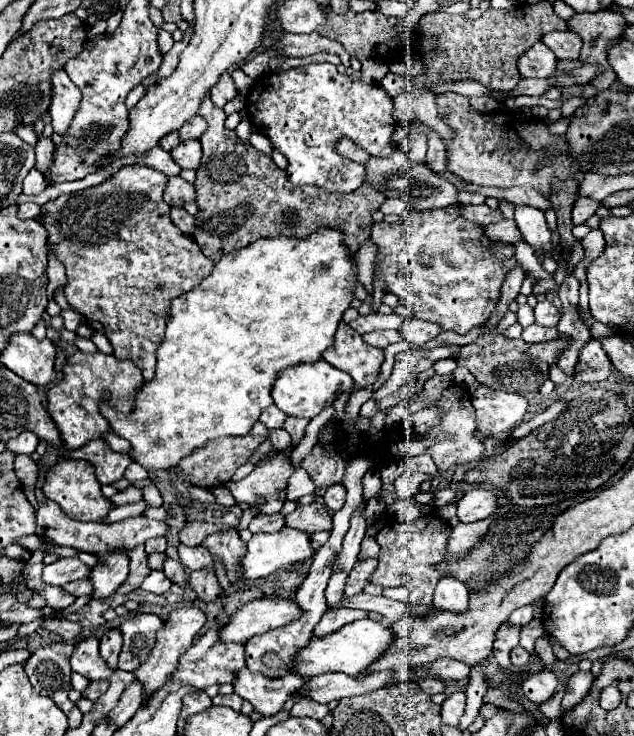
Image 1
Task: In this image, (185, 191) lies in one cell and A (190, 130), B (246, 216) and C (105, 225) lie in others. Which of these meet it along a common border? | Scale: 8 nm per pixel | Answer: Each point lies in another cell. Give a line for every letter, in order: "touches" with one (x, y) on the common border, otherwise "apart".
A: apart
B: touches (196, 191)
C: touches (164, 192)

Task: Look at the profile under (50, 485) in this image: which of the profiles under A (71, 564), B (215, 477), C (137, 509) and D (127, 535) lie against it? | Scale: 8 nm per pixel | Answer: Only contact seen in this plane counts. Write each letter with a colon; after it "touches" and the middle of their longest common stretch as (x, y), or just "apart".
A: apart
B: apart
C: touches (108, 515)
D: touches (70, 516)

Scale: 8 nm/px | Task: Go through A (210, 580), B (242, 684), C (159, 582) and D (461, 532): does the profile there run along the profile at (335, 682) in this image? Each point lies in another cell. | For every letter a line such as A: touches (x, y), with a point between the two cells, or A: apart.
A: apart
B: touches (302, 687)
C: apart
D: apart

